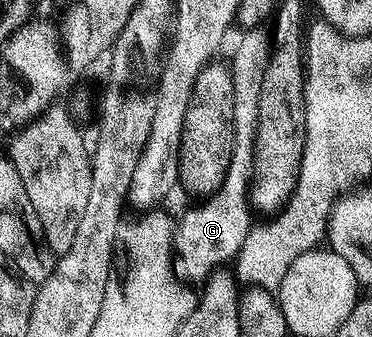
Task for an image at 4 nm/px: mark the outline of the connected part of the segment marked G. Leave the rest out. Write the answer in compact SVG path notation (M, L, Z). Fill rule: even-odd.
M253 27L241 33L238 45L234 48L234 57L228 60L232 74L232 126L234 127L234 153L228 166L228 174L213 195L195 208L190 208L179 219L174 234L176 249L176 268L187 281L205 281L206 277L221 267L226 260L247 247L252 227L252 209L248 201L250 174L254 166L254 138L258 115L260 114L260 86L264 83L264 70L272 51L272 40L262 33L261 27Z

